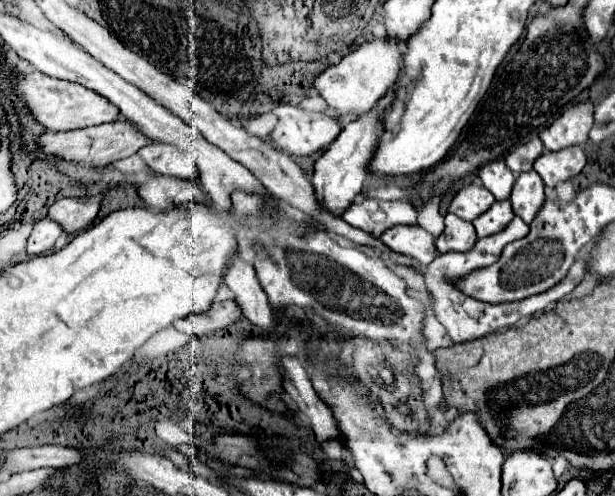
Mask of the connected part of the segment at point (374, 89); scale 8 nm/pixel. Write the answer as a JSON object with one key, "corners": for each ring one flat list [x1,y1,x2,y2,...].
{"corners":[[379,37,375,41,363,43,357,51,345,55,337,65,325,69,315,81,313,89,339,113,339,115,349,115,349,113,367,113,375,103,395,85,399,71,401,71,401,51,399,43,395,39]]}

